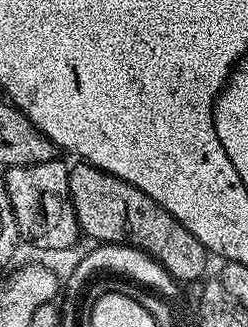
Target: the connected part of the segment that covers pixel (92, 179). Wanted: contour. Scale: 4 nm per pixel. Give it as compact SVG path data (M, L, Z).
M79 160L69 166L68 191L72 195L72 207L76 211L78 228L91 237L91 242L103 245L134 245L144 251L156 263L160 263L180 283L201 282L205 271L206 248L181 225L160 203L148 199L144 191L132 187L124 179L97 169L96 166Z

